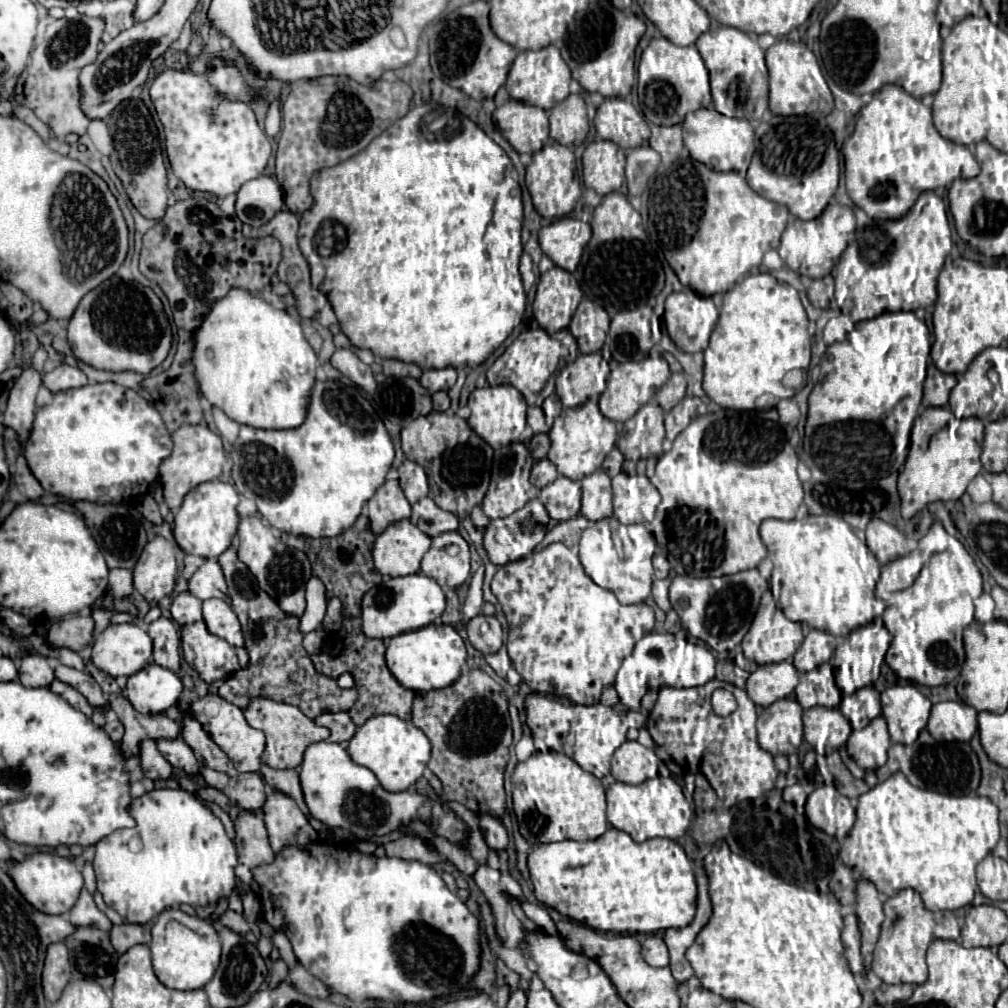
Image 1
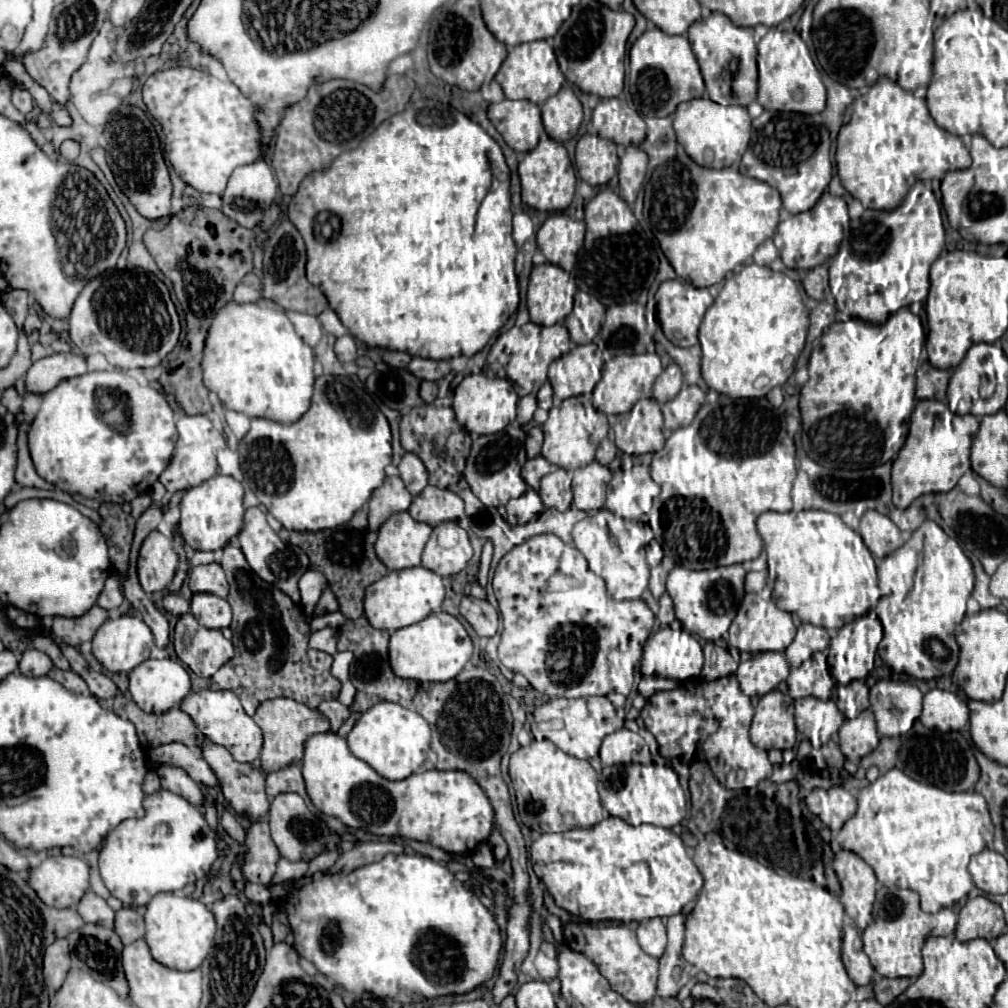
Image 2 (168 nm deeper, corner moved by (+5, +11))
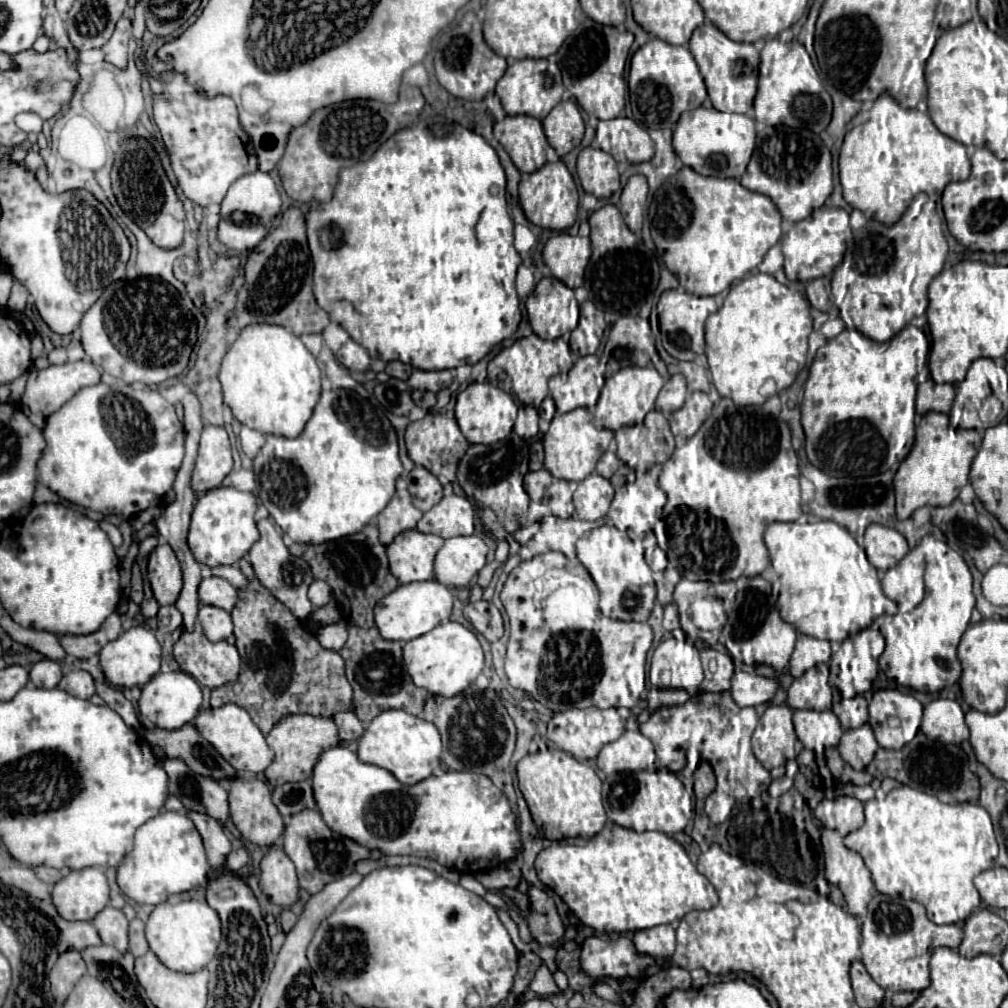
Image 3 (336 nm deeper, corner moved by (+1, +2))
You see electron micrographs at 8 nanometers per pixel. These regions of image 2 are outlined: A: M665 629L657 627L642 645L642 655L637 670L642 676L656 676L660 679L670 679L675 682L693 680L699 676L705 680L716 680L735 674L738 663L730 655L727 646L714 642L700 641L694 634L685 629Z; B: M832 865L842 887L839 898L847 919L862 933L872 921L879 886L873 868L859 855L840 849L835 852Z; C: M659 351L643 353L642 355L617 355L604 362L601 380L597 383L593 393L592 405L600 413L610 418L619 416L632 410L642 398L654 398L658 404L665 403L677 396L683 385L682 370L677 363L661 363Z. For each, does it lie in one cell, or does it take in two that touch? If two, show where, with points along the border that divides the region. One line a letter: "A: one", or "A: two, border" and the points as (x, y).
A: two, border (703, 643), (703, 664), (700, 675)
B: one
C: two, border (664, 365), (653, 382), (651, 388), (652, 397)

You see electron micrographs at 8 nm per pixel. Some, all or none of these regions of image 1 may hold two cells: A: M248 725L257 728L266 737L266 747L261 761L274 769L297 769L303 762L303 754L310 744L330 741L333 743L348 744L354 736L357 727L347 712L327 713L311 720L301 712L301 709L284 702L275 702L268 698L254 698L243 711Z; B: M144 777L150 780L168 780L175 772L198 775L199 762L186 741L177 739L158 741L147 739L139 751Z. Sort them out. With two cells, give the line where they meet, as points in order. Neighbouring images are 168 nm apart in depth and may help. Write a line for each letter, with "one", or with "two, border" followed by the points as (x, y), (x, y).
A: two, border (314, 720), (317, 725), (324, 726), (329, 731), (327, 740)
B: two, border (157, 741), (157, 749), (176, 771)

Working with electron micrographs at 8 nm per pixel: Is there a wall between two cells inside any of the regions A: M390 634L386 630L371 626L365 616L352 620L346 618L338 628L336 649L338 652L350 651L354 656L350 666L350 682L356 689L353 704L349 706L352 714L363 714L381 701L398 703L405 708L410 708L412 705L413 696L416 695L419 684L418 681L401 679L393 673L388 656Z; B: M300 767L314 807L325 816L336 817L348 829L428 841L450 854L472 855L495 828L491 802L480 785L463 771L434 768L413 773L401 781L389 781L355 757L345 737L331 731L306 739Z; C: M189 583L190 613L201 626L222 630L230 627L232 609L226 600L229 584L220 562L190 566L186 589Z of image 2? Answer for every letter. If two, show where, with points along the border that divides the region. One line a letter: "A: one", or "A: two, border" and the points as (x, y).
A: one
B: one
C: two, border (191, 594), (199, 591), (212, 592), (225, 599)

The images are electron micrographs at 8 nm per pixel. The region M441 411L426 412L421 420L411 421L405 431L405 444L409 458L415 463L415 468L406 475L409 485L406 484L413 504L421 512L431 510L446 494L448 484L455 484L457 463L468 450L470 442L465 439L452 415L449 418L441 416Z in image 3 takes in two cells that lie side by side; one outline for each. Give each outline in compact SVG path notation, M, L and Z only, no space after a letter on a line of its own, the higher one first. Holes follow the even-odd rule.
M441 411L426 412L421 420L411 421L405 431L405 444L409 458L415 465L424 466L431 474L435 475L445 489L448 484L455 484L457 463L468 450L470 442L465 439L452 415L449 418L441 416Z
M415 465L415 468L406 475L409 485L406 484L413 504L421 512L431 510L446 494L446 489L441 485L439 479L424 466Z

